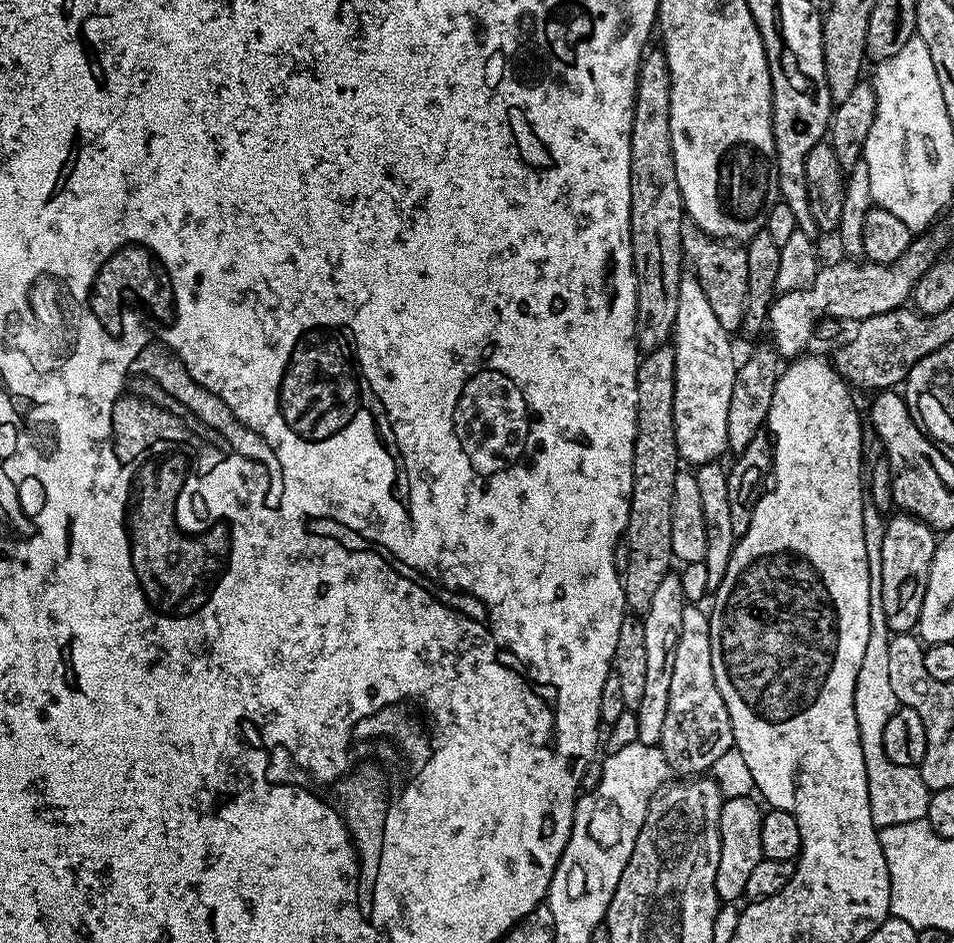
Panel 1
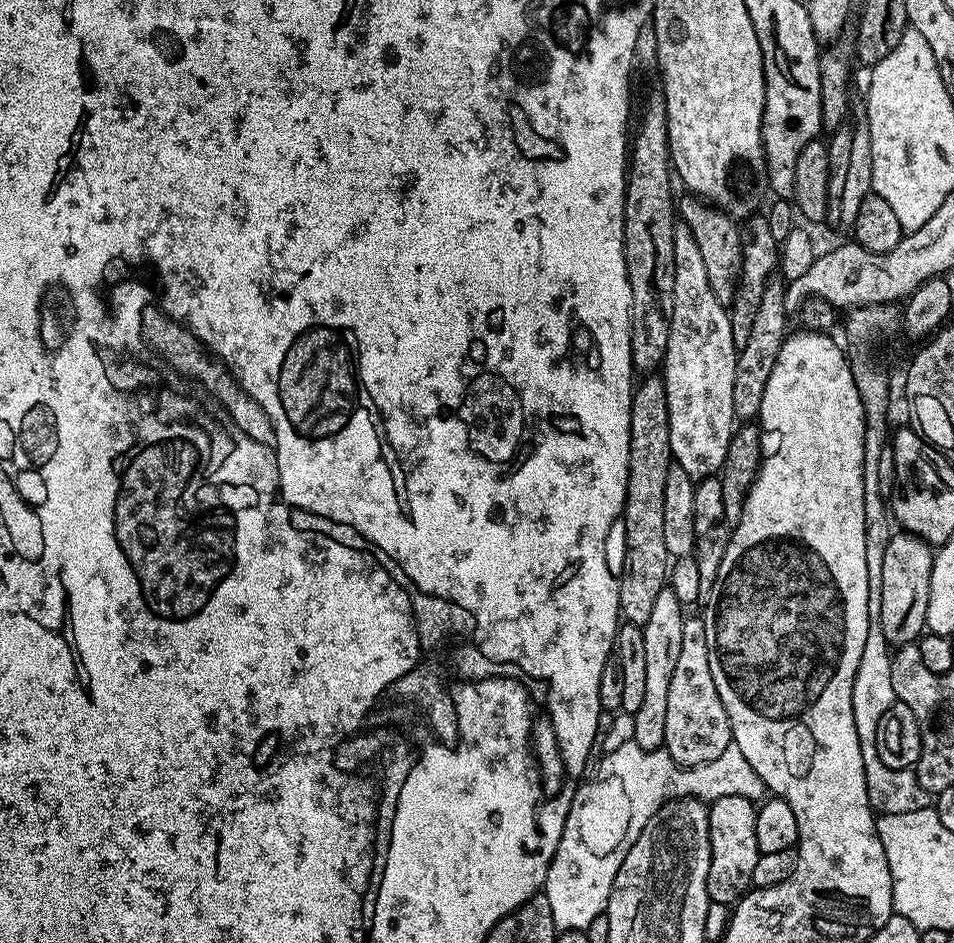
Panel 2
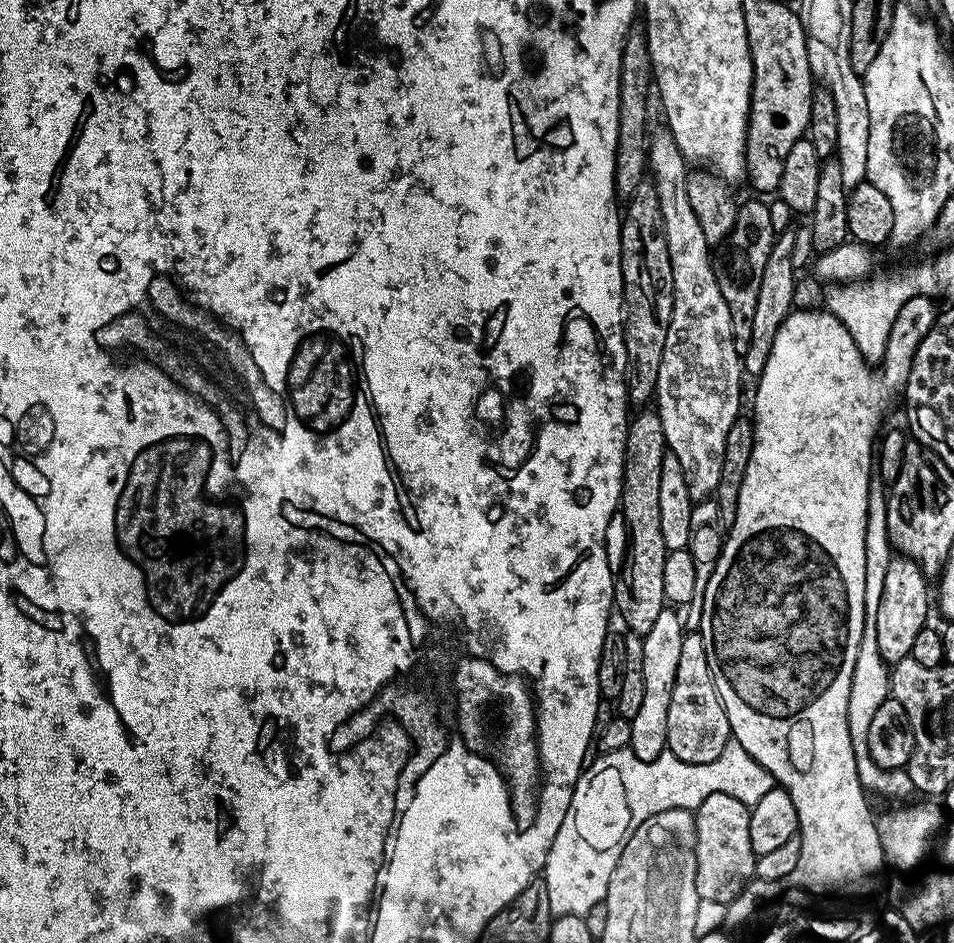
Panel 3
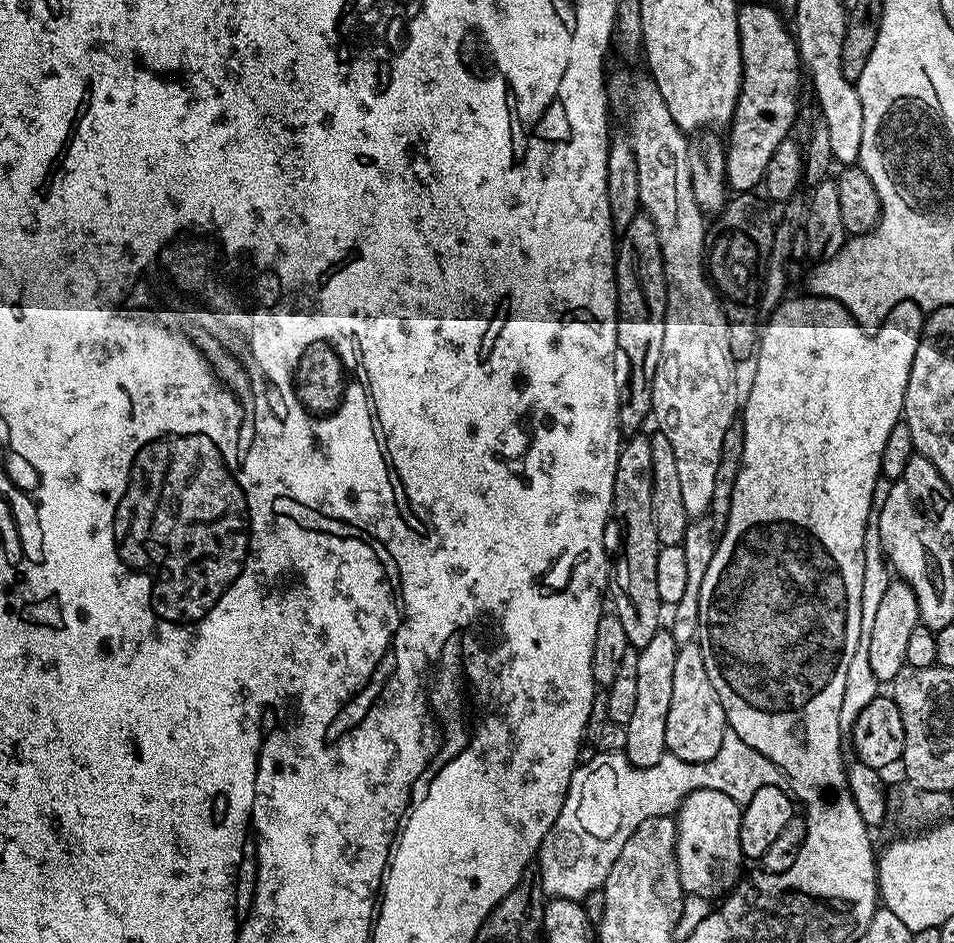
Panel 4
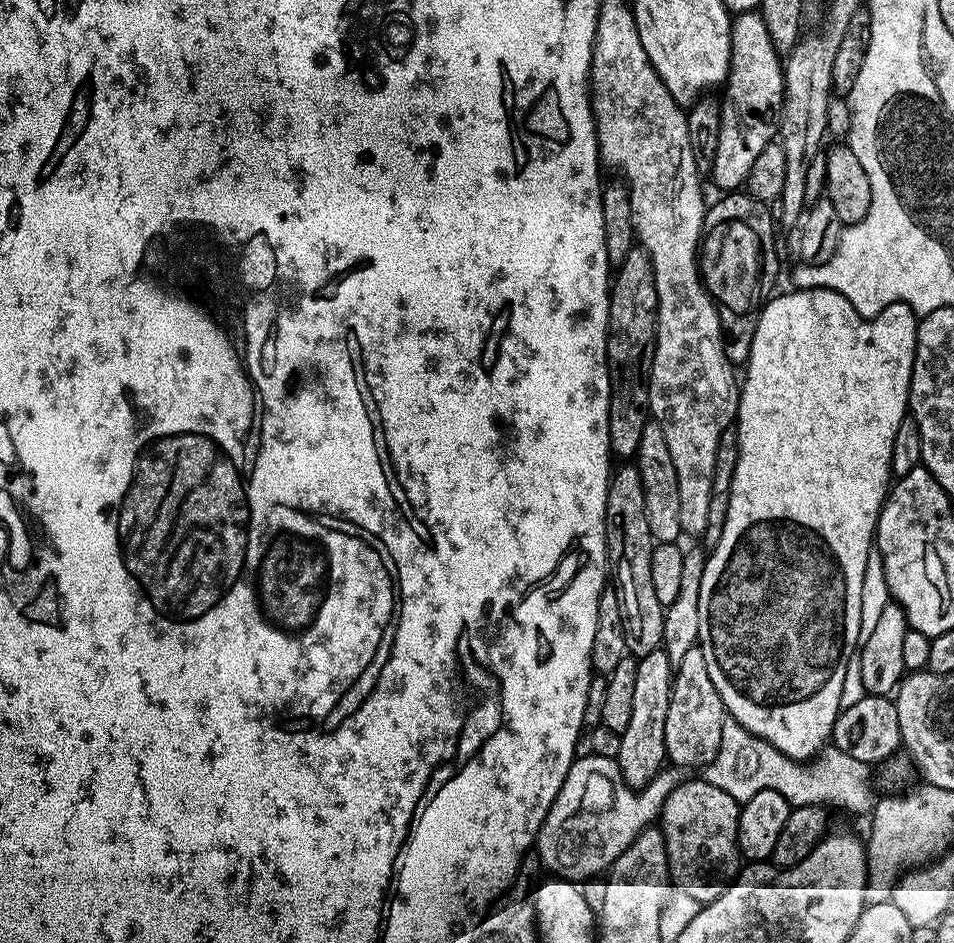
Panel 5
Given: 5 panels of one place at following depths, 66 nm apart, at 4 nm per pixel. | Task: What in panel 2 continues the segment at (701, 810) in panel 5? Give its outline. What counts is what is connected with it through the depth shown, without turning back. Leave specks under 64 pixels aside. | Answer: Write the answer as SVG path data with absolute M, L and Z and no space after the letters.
M727 796L711 801L708 810L710 874L706 874L706 890L713 904L735 905L753 887L754 865L760 857L758 838L754 834L756 810L757 805L753 801L741 796Z

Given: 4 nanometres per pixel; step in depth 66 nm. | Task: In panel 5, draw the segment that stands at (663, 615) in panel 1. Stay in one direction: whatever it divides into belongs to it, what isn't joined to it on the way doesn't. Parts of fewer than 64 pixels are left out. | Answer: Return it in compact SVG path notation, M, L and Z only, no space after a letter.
M658 647L636 660L634 674L634 703L630 705L630 726L620 733L620 773L633 790L645 788L666 764L666 710L670 706L674 661Z

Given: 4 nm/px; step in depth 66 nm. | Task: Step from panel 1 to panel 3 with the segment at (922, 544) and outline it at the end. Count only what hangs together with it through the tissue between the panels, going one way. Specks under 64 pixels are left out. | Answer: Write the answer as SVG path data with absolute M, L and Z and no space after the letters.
M899 554L891 557L886 568L877 616L878 650L890 666L912 655L914 638L918 635L918 630L922 630L929 623L928 584L929 577L924 575L924 571L913 560Z

